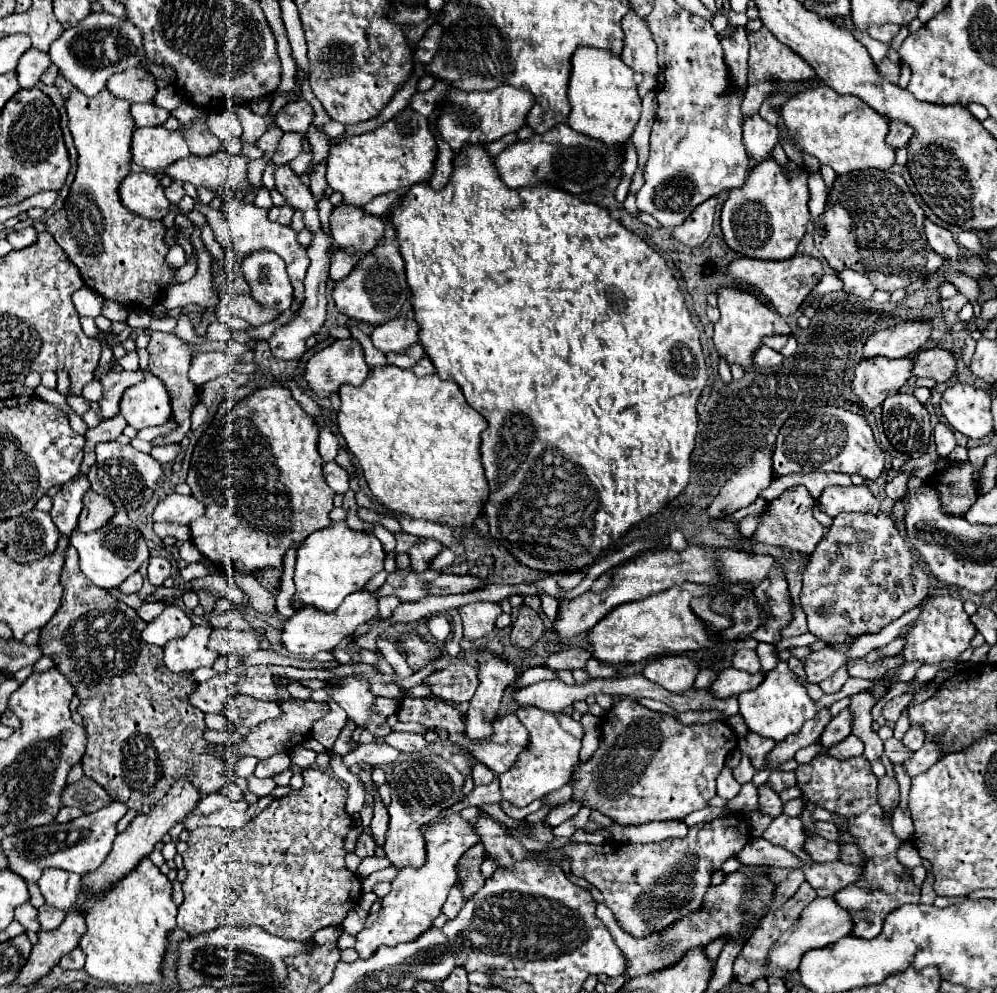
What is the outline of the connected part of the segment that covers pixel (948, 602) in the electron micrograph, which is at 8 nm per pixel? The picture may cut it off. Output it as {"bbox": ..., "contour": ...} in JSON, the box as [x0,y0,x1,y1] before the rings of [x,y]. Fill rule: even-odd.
{"bbox":[903,596,977,664],"contour":[[[933,596],[919,618],[915,620],[915,626],[911,628],[907,636],[907,644],[903,650],[903,656],[907,662],[919,660],[923,664],[937,664],[943,660],[955,660],[961,652],[965,652],[973,640],[977,630],[973,628],[969,616],[963,610],[963,602],[959,598],[951,596]]]}

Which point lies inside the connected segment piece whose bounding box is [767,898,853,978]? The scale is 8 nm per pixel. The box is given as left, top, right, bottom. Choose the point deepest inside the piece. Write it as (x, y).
(823, 922)

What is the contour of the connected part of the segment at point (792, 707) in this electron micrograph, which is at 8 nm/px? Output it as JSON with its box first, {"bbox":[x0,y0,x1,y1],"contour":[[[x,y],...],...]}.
{"bbox":[739,662,873,742],"contour":[[[779,662],[775,670],[765,674],[765,680],[761,682],[761,686],[757,686],[751,692],[743,692],[739,694],[739,712],[747,724],[747,728],[759,736],[771,738],[775,742],[785,740],[789,734],[797,734],[803,726],[805,720],[813,718],[821,708],[830,707],[834,702],[849,697],[854,694],[865,692],[871,689],[873,683],[867,679],[849,677],[841,690],[835,694],[825,694],[819,701],[813,702],[805,690],[805,686],[801,686],[795,680],[795,674],[787,668],[787,662]]]}

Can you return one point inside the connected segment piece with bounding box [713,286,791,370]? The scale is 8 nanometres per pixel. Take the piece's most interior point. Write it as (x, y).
(744, 320)

